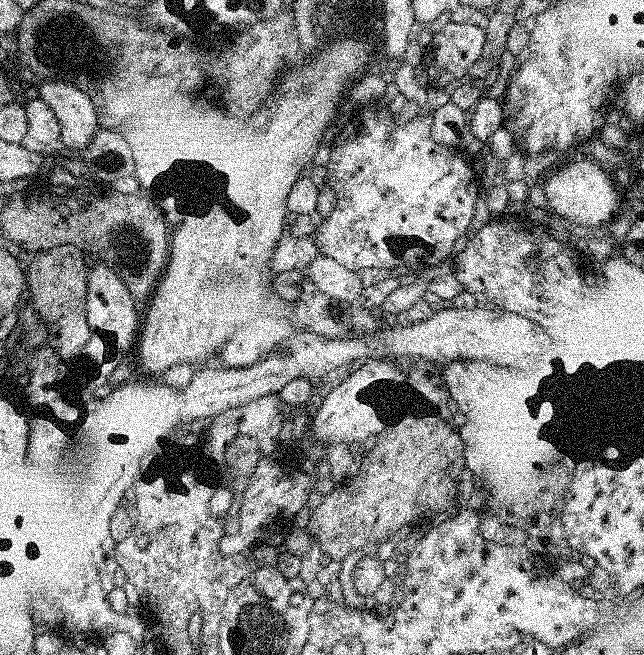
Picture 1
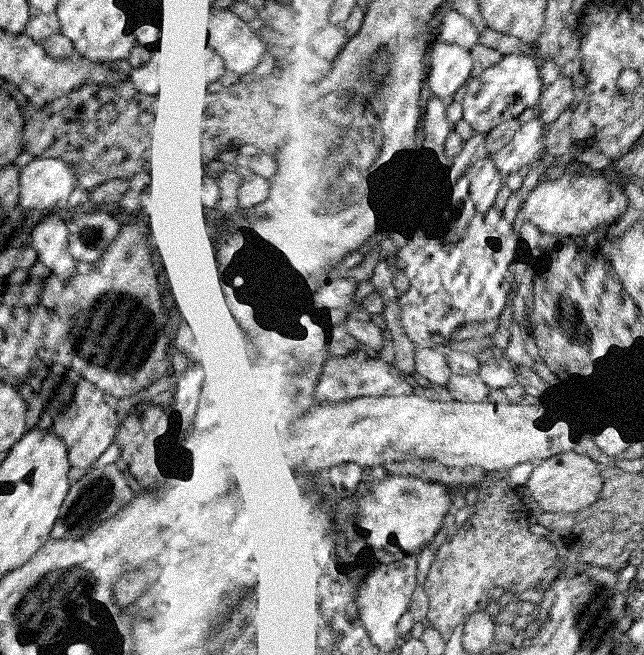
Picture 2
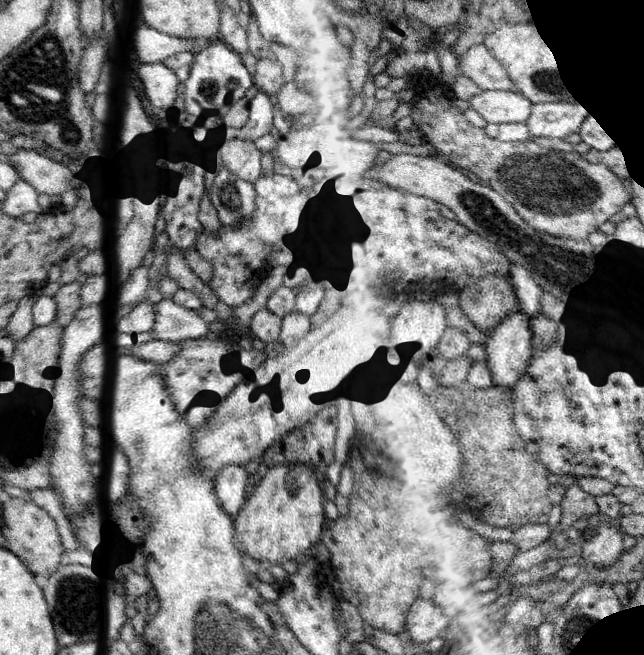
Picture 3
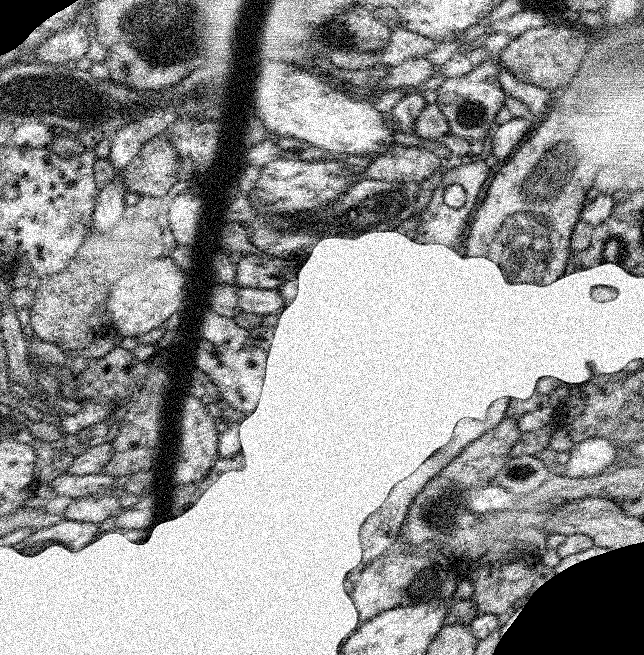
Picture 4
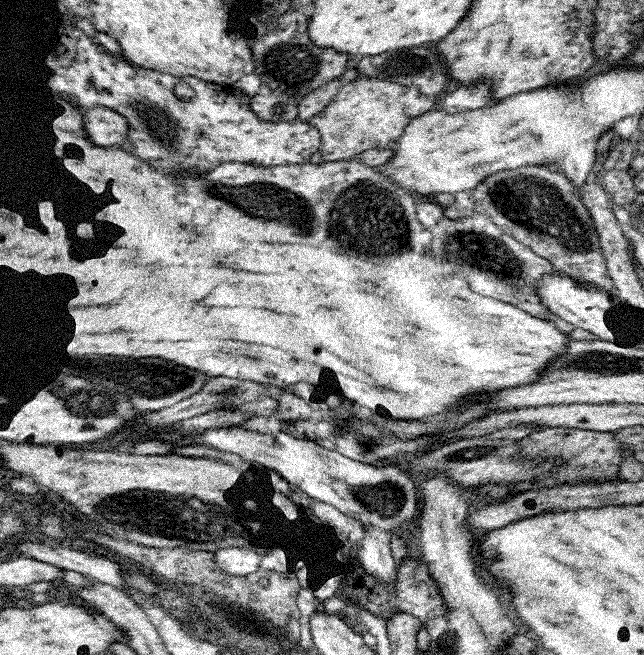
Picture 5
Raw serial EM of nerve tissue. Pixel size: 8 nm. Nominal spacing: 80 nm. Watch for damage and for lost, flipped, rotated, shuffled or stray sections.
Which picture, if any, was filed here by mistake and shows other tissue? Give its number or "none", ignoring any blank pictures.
5

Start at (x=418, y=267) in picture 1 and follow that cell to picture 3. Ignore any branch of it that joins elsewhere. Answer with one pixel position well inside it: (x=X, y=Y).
(x=279, y=222)

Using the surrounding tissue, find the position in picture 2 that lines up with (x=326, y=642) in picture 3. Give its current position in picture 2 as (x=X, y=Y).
(x=392, y=635)

